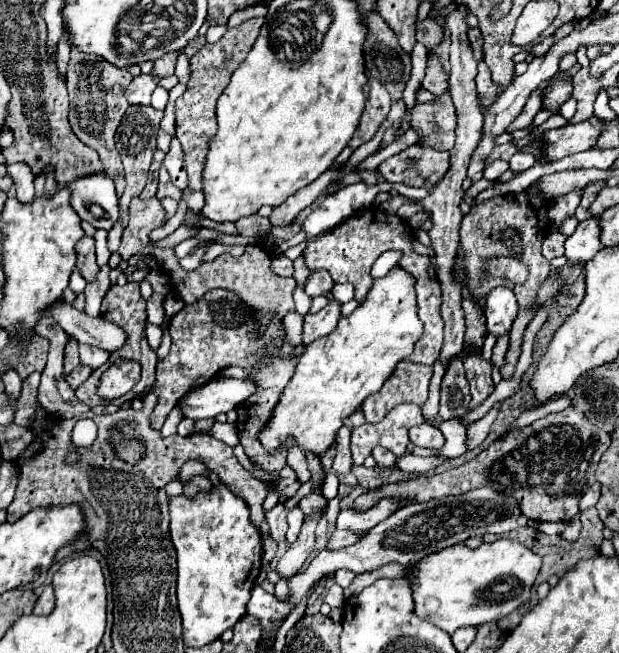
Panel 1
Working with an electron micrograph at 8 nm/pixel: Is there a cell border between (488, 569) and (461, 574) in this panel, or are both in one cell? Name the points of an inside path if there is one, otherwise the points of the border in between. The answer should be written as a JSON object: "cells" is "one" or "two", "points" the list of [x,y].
{"cells":"one","points":[[475,570]]}

